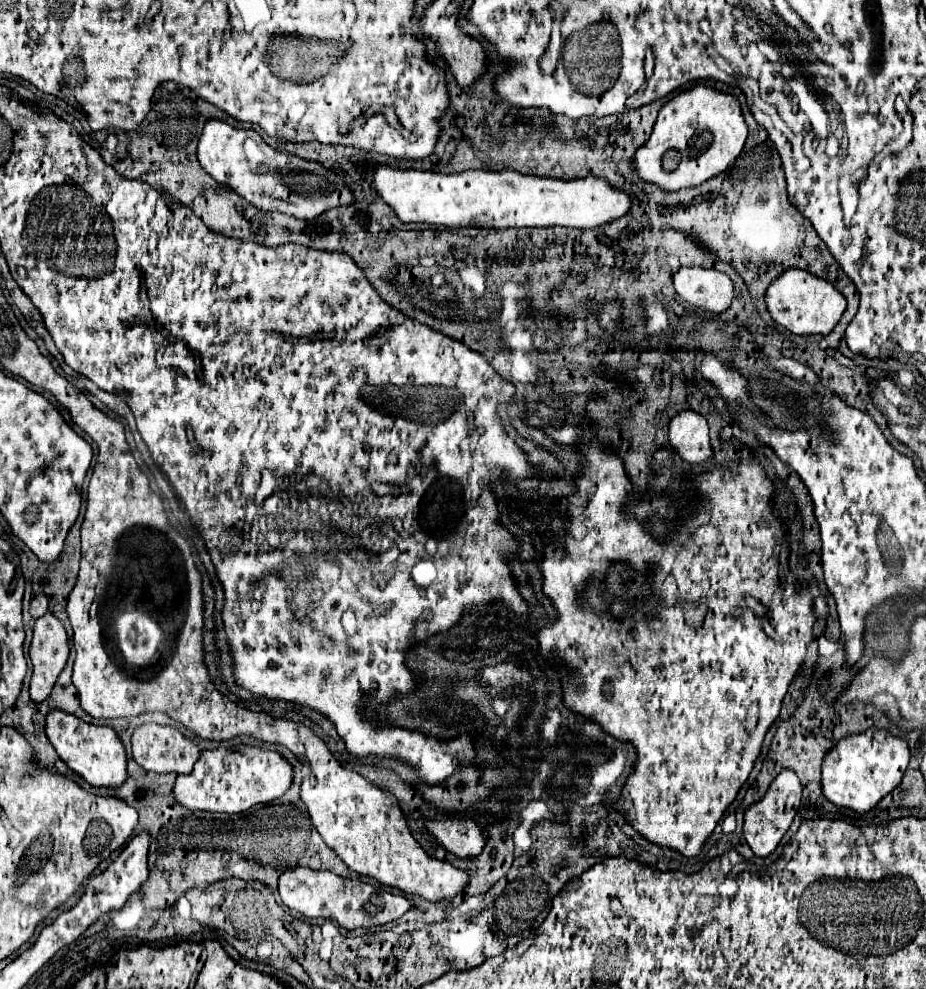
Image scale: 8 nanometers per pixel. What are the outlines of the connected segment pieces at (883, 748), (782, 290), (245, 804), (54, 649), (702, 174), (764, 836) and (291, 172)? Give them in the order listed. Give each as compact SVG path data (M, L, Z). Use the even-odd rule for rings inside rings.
M871 729L863 735L849 735L835 751L831 751L831 755L827 755L827 763L823 763L823 793L839 807L867 813L901 783L909 757L907 741L887 731Z
M787 269L781 277L777 277L767 289L765 303L773 321L795 335L829 335L847 307L847 301L839 289L835 289L827 279L803 269Z
M261 747L203 749L193 773L177 775L175 799L191 811L243 813L259 803L279 799L293 785L293 765L277 751Z
M47 611L35 621L29 657L33 661L33 677L29 691L32 700L38 703L49 697L69 657L67 631L51 611Z
M693 85L659 109L655 129L649 141L635 153L633 167L643 181L655 183L667 191L701 185L737 159L747 141L747 133L741 105L731 93L707 85ZM667 157L673 159L673 165L665 161Z
M781 771L775 777L775 781L771 783L767 795L745 811L743 835L747 839L747 845L753 849L753 853L757 857L767 857L775 851L775 847L779 845L779 841L783 839L783 835L787 833L787 829L795 817L799 803L801 803L801 783L799 783L797 775L793 771Z
M211 119L205 123L197 147L197 157L201 167L217 183L231 187L237 195L241 195L251 205L263 211L279 211L285 215L293 215L297 219L315 219L329 209L347 207L355 203L351 187L333 169L327 169L315 161L301 159L297 155L275 151L269 145L265 149L265 141L259 137L259 133L235 129L229 123L219 119ZM247 139L255 139L263 147L267 155L267 171L257 171L255 167L251 167L251 161L247 159L243 147Z

